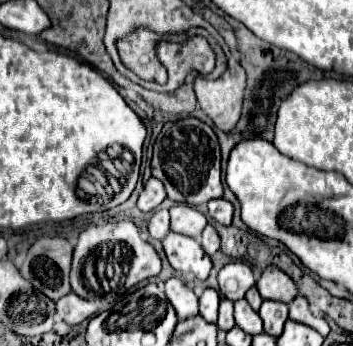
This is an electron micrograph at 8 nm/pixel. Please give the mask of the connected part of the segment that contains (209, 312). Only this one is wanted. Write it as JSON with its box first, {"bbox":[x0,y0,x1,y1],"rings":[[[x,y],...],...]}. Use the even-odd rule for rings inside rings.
{"bbox":[199,289,221,323],"rings":[[[205,289],[203,295],[199,297],[199,315],[209,321],[215,323],[217,321],[217,307],[219,307],[221,295],[215,289]]]}

